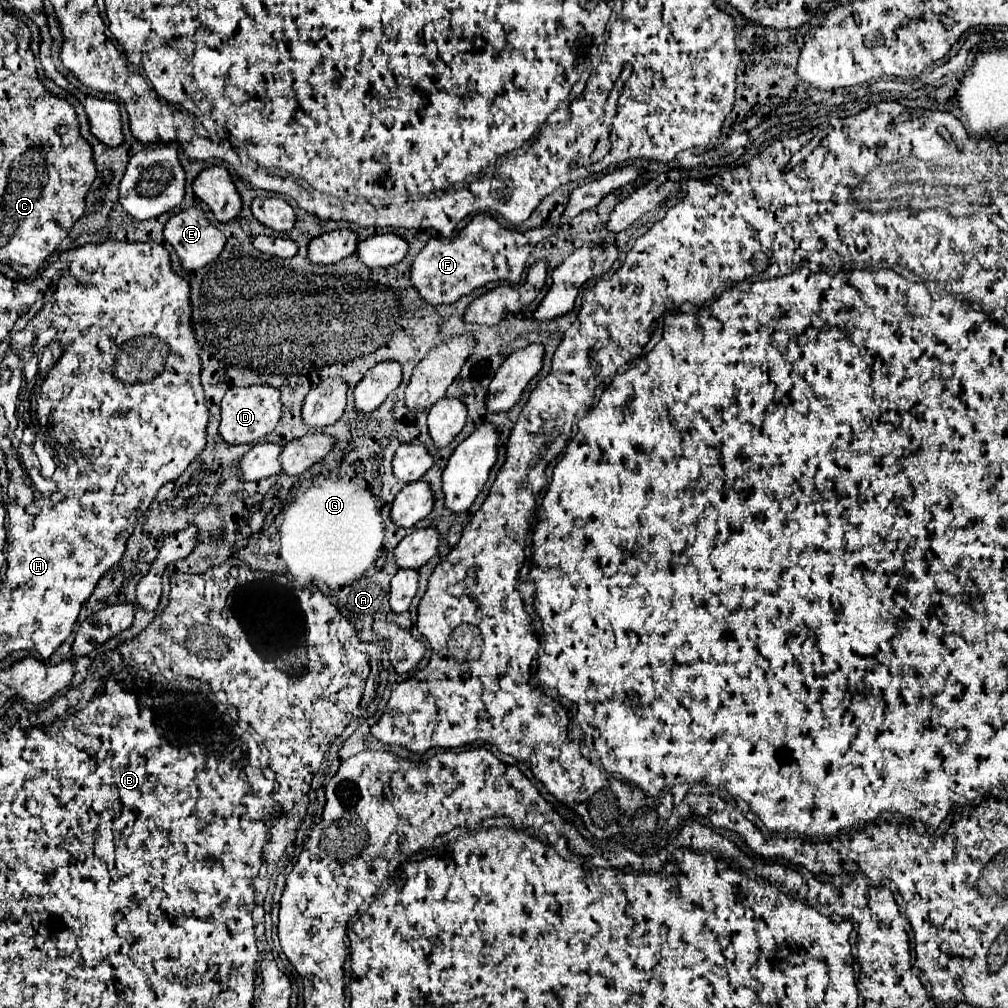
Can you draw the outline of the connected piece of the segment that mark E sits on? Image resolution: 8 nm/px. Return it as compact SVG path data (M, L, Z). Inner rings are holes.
M191 206L169 218L165 240L179 254L183 268L193 272L213 262L223 250L227 238L207 220L201 208Z

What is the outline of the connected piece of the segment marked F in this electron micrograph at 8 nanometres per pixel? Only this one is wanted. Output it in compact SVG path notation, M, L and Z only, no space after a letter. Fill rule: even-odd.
M477 214L469 226L457 234L457 240L443 242L433 238L427 242L413 262L411 282L429 304L457 302L461 296L467 296L493 280L519 282L531 250L545 236L549 236L549 228L517 232L499 224L491 214Z

